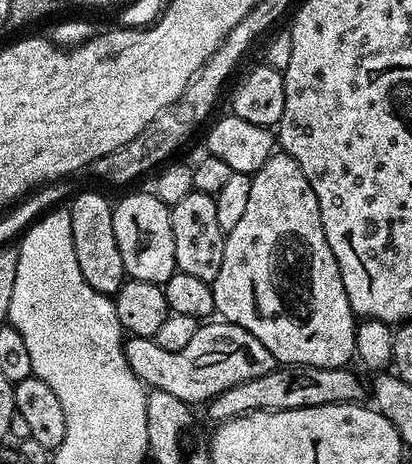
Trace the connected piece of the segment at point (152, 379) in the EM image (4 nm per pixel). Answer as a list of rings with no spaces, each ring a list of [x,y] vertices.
[[[209,320],[198,325],[195,336],[187,343],[187,348],[179,348],[179,352],[167,352],[167,348],[159,348],[151,338],[135,338],[135,376],[146,387],[162,390],[171,396],[179,396],[179,400],[190,404],[207,404],[215,396],[227,392],[235,384],[243,384],[247,380],[255,380],[255,376],[267,376],[267,372],[277,369],[276,358],[243,328],[224,320]]]

